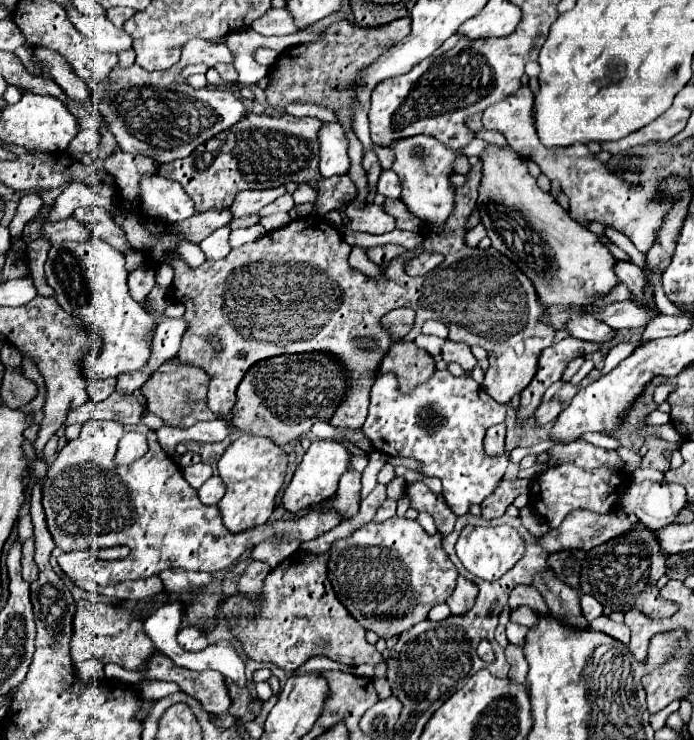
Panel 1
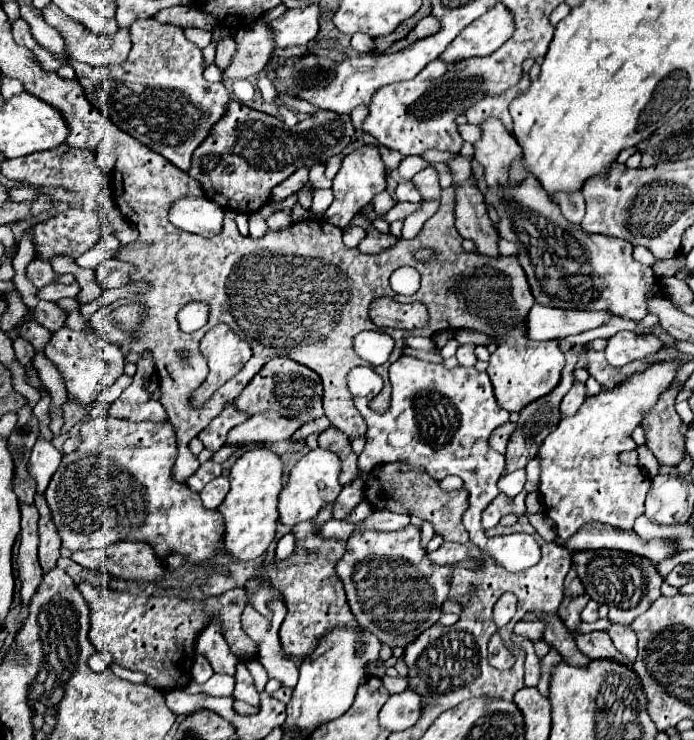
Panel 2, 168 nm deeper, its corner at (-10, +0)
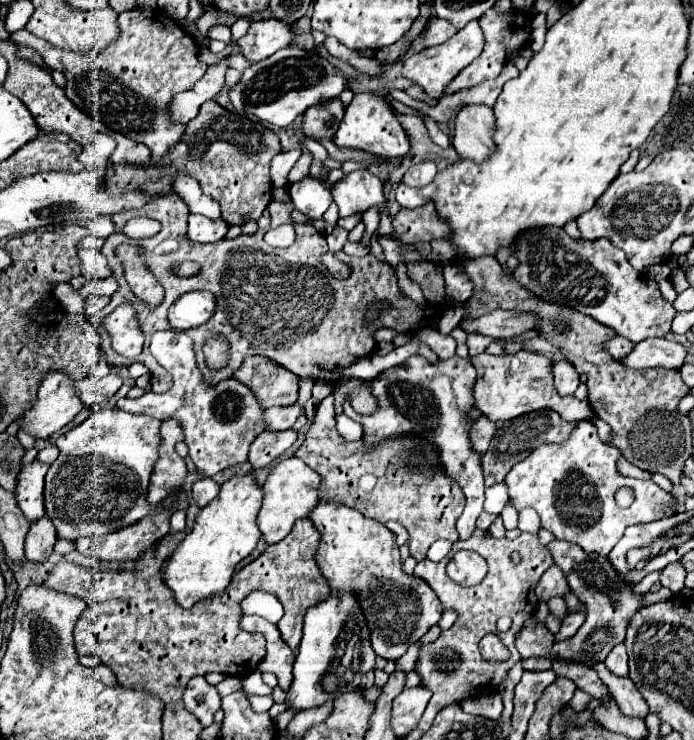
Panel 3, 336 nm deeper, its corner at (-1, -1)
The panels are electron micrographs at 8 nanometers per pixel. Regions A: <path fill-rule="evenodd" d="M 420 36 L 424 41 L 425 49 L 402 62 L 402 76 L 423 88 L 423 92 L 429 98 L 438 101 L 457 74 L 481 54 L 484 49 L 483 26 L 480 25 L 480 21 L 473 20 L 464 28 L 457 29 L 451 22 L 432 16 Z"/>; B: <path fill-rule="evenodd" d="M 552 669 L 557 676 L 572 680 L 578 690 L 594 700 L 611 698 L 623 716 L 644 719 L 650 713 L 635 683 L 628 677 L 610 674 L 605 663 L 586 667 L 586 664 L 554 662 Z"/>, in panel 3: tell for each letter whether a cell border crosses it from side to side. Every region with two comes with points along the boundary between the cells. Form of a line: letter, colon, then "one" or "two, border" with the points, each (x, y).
A: two, border (458, 29), (442, 43), (425, 47)
B: two, border (594, 667), (593, 669), (604, 683), (611, 697)

